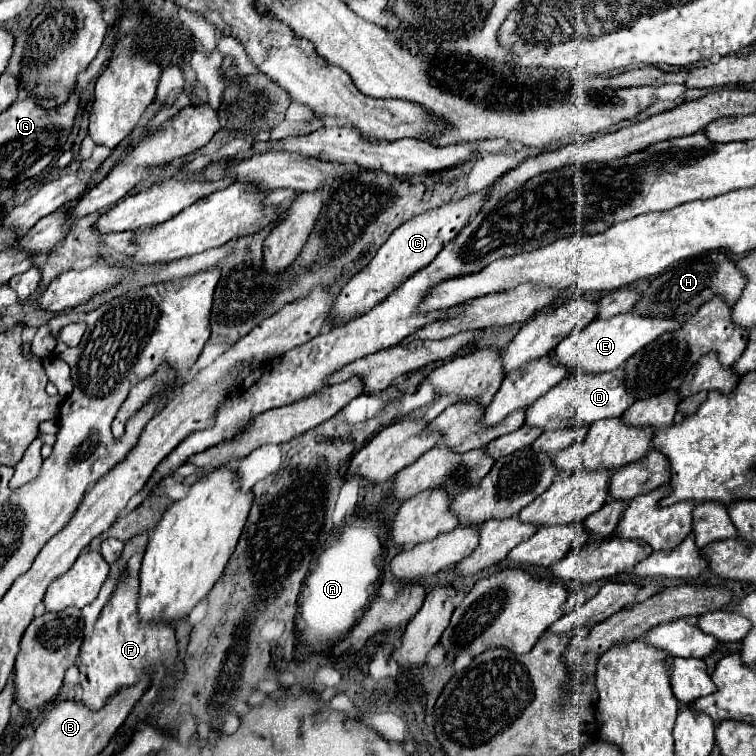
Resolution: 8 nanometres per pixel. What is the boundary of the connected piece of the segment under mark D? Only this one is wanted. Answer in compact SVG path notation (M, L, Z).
M623 368L599 376L585 376L581 372L577 376L565 376L555 388L551 388L545 396L541 396L537 404L527 408L525 426L535 426L547 432L559 428L577 428L605 418L619 418L633 404L633 396L625 392L623 382L625 382Z

